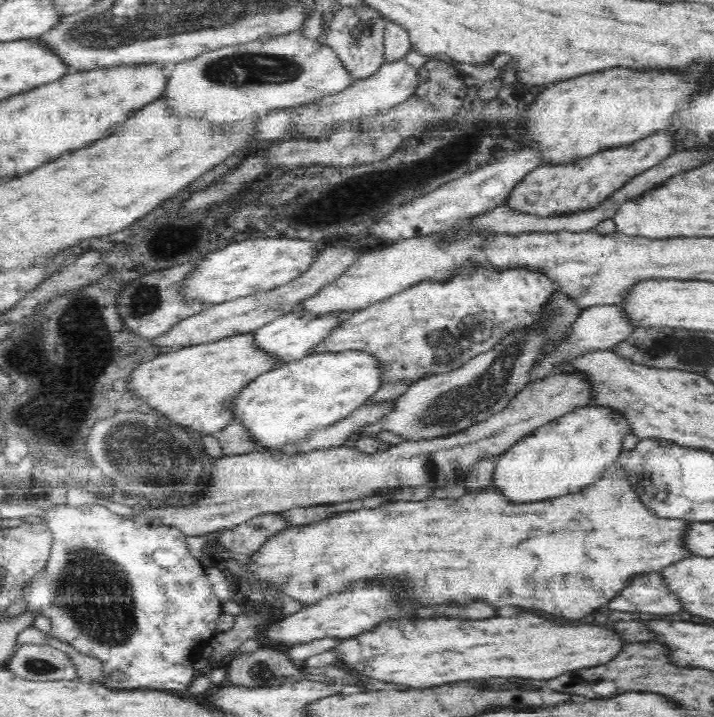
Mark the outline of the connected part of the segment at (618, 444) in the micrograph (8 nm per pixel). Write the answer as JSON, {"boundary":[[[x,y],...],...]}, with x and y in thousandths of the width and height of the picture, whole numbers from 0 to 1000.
{"boundary":[[[819,568],[754,596],[692,643],[688,682],[714,703],[751,700],[807,686],[840,668],[843,658],[874,628],[871,609],[884,600],[856,575]]]}

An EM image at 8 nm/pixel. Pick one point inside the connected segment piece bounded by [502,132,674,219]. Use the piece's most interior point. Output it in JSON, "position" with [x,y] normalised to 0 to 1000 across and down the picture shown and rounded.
{"position":[765,269]}

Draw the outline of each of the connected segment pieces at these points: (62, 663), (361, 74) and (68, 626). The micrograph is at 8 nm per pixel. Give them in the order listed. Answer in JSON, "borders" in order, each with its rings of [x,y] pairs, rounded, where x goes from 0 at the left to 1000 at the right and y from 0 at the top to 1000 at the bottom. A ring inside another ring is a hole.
{"borders":[[[[31,898],[10,923],[10,934],[34,948],[106,947],[106,933],[95,916],[66,898]]],[[[520,8],[479,10],[455,45],[455,60],[466,67],[493,116],[521,109],[541,86],[539,21]]],[[[34,671],[31,675],[31,692],[34,696],[43,699],[43,703],[57,703],[50,714],[50,728],[59,729],[74,748],[71,756],[70,781],[62,794],[50,803],[46,803],[38,816],[34,816],[29,823],[29,834],[36,844],[39,854],[45,854],[49,859],[62,859],[70,868],[70,881],[74,890],[98,901],[104,908],[112,909],[116,914],[125,915],[136,921],[143,927],[143,939],[154,940],[157,934],[174,934],[182,940],[182,950],[176,953],[162,954],[162,962],[221,962],[221,965],[261,965],[261,960],[266,957],[266,951],[275,943],[276,923],[284,918],[284,909],[293,902],[293,895],[303,887],[307,880],[308,862],[315,856],[311,849],[312,840],[308,833],[300,826],[298,817],[294,815],[291,805],[286,798],[286,788],[277,785],[269,774],[266,774],[262,759],[259,756],[261,746],[256,746],[245,736],[199,736],[193,731],[185,731],[182,725],[174,725],[171,720],[154,714],[151,706],[146,703],[115,703],[113,706],[101,706],[101,703],[74,703],[67,697],[63,700],[62,690],[53,682],[46,679],[46,675]]]]}

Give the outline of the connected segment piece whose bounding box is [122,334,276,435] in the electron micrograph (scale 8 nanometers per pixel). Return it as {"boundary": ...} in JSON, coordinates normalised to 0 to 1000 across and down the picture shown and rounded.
{"boundary":[[[352,466],[345,469],[328,467],[294,477],[252,485],[244,491],[221,495],[214,501],[195,508],[181,519],[172,533],[176,551],[203,563],[217,579],[227,582],[232,590],[245,591],[258,600],[277,603],[277,605],[303,605],[310,597],[324,590],[322,569],[325,554],[360,524],[387,512],[384,502],[378,502],[366,491],[359,491],[352,483]]]}

